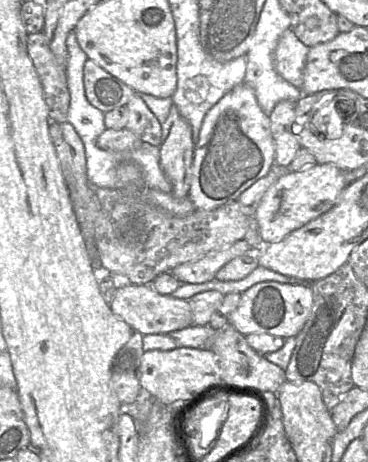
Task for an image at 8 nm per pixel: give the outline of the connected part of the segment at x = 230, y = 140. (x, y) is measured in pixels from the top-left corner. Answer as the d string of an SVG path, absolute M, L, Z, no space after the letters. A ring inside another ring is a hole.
M242 83L227 92L205 115L199 140L195 145L193 175L189 198L197 209L213 210L240 194L266 176L275 165L275 146L270 118L260 108L253 90Z

